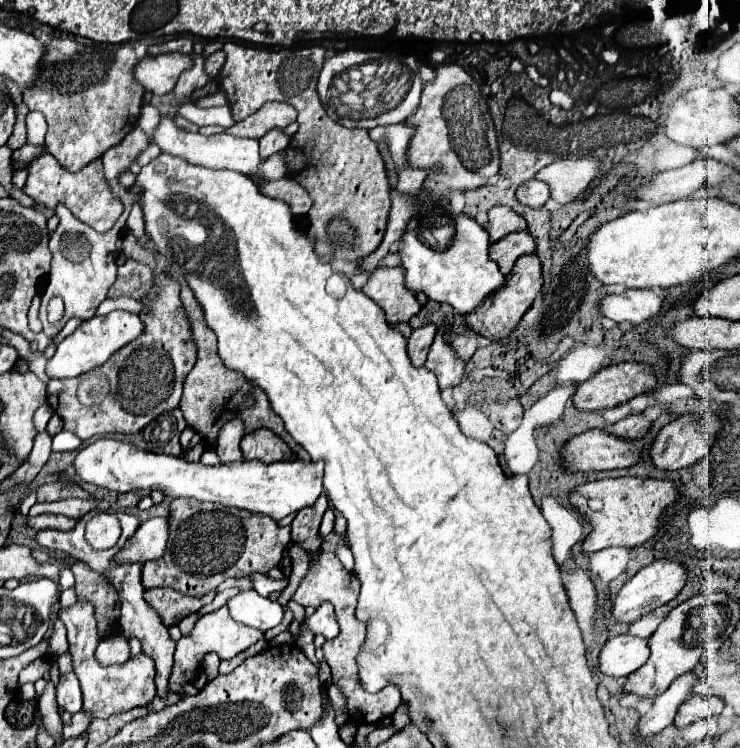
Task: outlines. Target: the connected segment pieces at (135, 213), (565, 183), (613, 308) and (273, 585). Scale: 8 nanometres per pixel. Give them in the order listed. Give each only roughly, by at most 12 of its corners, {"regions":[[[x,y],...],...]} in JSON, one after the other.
{"regions":[[[139,201],[133,203],[127,227],[139,241],[145,241],[145,225]],[[597,157],[561,159],[537,173],[551,197],[581,197],[603,169]],[[627,289],[605,295],[601,313],[641,325],[661,313],[663,293]],[[251,575],[255,591],[269,597],[275,591],[283,591],[287,579],[275,581],[267,575]]]}

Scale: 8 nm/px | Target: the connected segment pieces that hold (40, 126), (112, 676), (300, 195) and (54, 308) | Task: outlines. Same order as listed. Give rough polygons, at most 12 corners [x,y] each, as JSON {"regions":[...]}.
{"regions":[[[39,111],[27,115],[27,143],[43,145],[47,133]],[[59,609],[83,709],[109,717],[149,705],[155,663],[147,655],[101,667],[95,609]],[[291,177],[261,187],[267,197],[289,203],[293,215],[307,215],[311,195]],[[53,298],[48,305],[48,319],[57,322],[64,313],[61,298]]]}

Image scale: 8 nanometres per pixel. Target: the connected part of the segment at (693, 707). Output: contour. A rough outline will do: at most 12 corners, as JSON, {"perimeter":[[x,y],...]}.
{"perimeter":[[689,697],[675,715],[677,727],[719,715],[719,697]]}

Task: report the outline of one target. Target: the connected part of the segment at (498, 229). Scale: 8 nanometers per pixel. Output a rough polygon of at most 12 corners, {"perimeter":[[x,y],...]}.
{"perimeter":[[493,207],[483,227],[491,243],[513,231],[527,221],[513,209]]}

